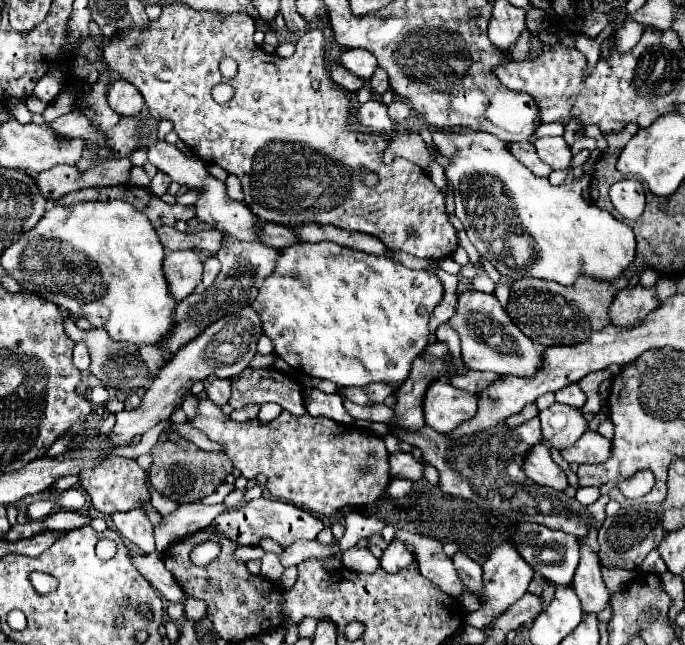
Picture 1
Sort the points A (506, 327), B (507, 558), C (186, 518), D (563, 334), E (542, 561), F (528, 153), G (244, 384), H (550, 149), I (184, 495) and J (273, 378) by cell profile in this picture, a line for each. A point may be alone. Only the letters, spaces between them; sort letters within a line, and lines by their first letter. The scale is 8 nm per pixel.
A
B
C
D
E
F
G J
H
I

